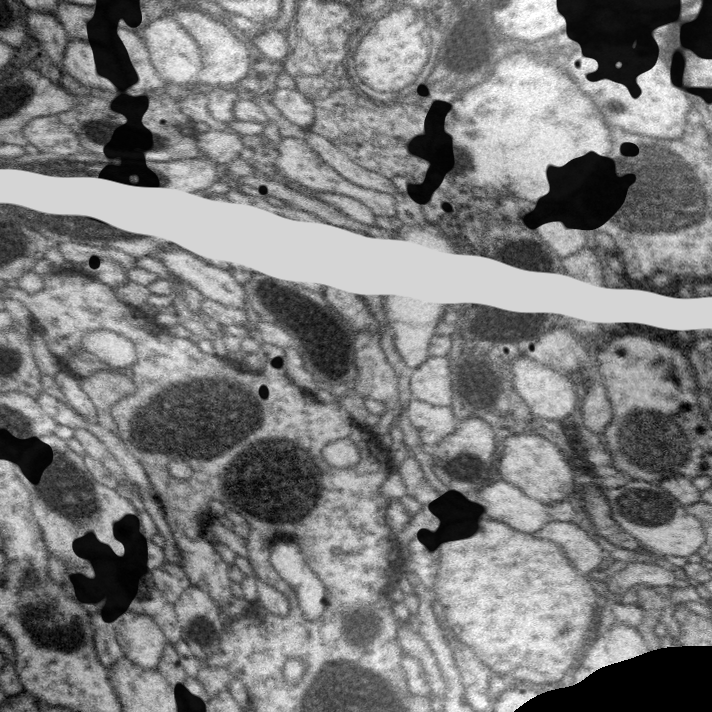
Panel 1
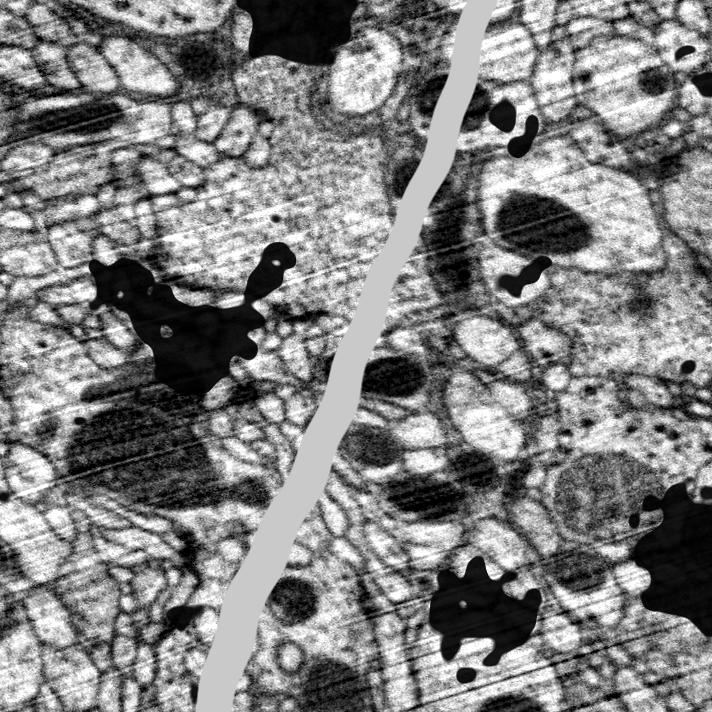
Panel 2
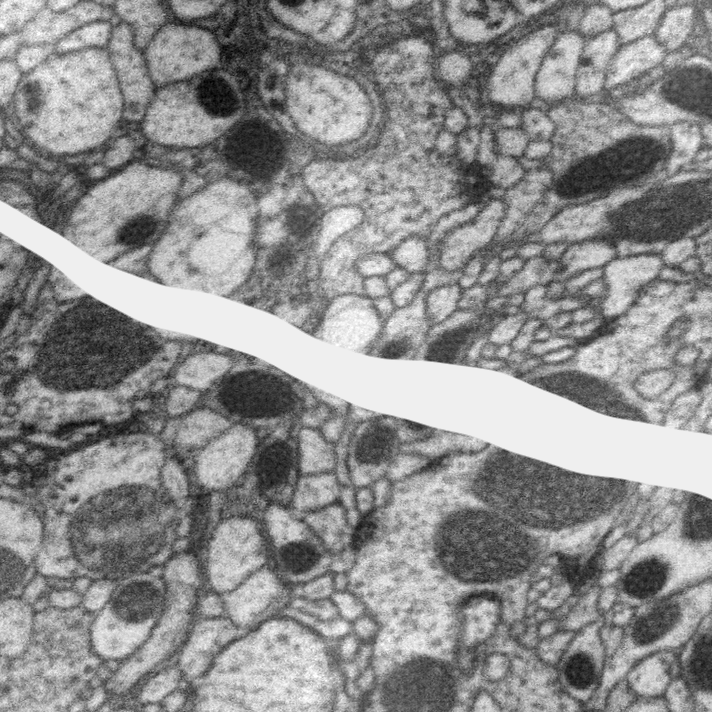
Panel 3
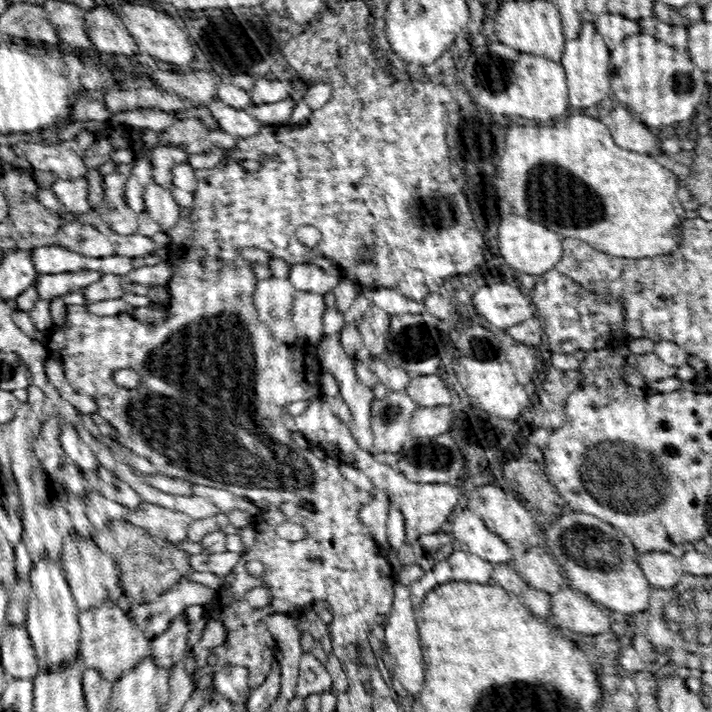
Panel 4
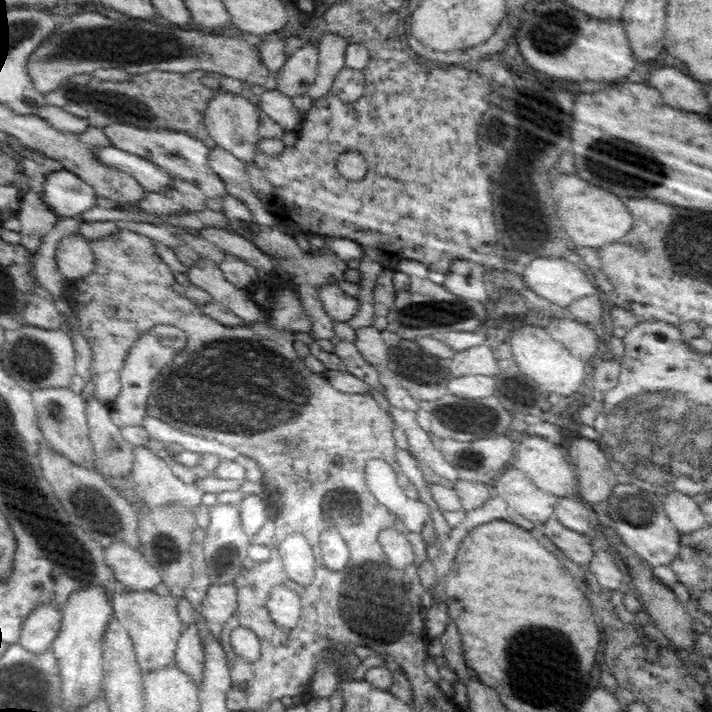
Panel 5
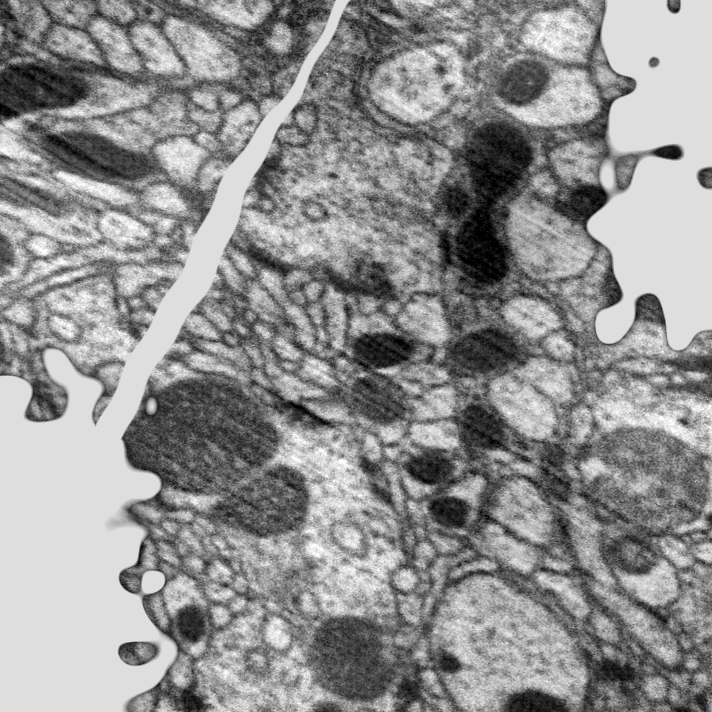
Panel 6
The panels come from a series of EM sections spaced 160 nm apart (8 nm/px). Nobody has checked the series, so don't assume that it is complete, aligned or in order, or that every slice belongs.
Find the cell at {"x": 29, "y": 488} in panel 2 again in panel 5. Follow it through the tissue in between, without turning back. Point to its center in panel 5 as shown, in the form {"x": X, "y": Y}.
{"x": 150, "y": 353}

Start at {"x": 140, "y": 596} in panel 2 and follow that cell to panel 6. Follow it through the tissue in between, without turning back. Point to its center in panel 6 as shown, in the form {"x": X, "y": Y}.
{"x": 183, "y": 601}

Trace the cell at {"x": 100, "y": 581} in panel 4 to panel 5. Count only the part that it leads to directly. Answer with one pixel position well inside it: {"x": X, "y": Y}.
{"x": 130, "y": 568}

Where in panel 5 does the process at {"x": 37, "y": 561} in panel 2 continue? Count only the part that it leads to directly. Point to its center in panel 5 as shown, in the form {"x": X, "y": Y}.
{"x": 115, "y": 456}

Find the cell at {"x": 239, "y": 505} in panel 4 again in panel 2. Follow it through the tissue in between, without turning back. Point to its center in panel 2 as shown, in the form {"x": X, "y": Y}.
{"x": 158, "y": 526}

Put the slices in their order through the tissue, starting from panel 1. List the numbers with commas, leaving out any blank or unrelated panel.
1, 3, 6, 5, 2, 4

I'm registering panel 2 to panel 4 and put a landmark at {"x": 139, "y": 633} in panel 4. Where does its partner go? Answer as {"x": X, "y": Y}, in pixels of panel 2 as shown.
{"x": 93, "y": 657}

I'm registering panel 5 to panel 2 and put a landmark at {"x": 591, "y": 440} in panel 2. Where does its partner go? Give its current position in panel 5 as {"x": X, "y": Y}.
{"x": 652, "y": 381}

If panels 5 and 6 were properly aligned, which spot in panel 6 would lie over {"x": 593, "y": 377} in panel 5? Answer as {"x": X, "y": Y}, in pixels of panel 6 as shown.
{"x": 562, "y": 417}

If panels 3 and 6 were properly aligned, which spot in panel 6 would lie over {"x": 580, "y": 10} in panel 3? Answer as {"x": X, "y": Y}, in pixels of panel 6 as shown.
{"x": 138, "y": 4}

